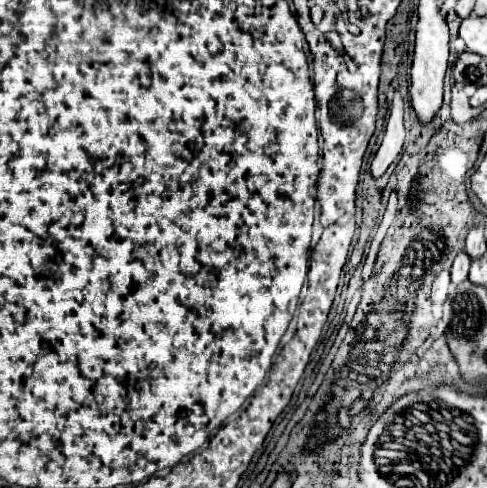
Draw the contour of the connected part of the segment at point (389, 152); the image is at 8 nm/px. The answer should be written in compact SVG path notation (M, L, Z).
M396 90L392 108L390 108L390 118L384 132L384 140L370 166L370 172L374 178L382 176L386 168L396 160L396 156L402 150L402 144L404 144L404 98L402 98L402 92Z

